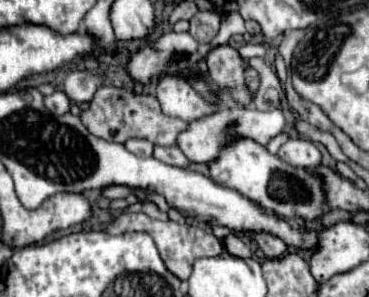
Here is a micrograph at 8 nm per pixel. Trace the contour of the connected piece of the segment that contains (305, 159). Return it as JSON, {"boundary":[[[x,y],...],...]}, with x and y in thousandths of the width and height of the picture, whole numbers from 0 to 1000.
{"boundary":[[[827,465],[783,471],[778,485],[767,485],[756,498],[751,525],[762,539],[772,539],[778,552],[821,559],[821,566],[837,566],[837,572],[848,572],[848,566],[859,566],[870,552],[864,498],[843,471],[827,471]]]}

